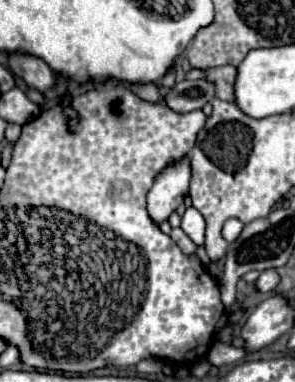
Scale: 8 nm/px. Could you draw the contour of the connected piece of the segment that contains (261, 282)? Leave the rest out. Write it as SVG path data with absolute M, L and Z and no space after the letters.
M267 269L267 271L263 271L261 275L259 275L259 279L257 279L257 289L261 291L261 293L269 293L269 291L275 291L277 289L277 285L279 285L279 273L275 271L275 269Z

